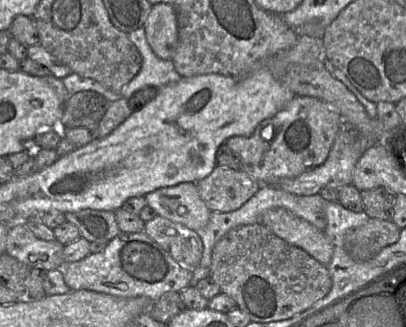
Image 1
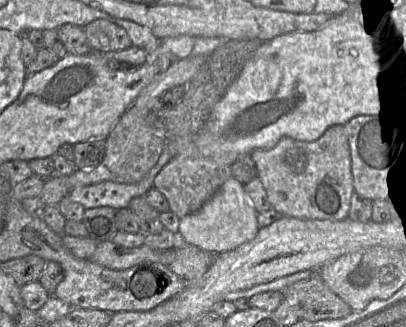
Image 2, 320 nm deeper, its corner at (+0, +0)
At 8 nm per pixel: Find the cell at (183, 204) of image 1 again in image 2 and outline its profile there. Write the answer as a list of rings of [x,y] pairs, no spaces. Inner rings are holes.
[[[230,177],[198,212],[180,218],[179,232],[187,243],[210,254],[219,254],[254,239],[260,229],[257,216],[258,212],[247,197],[244,184]]]

